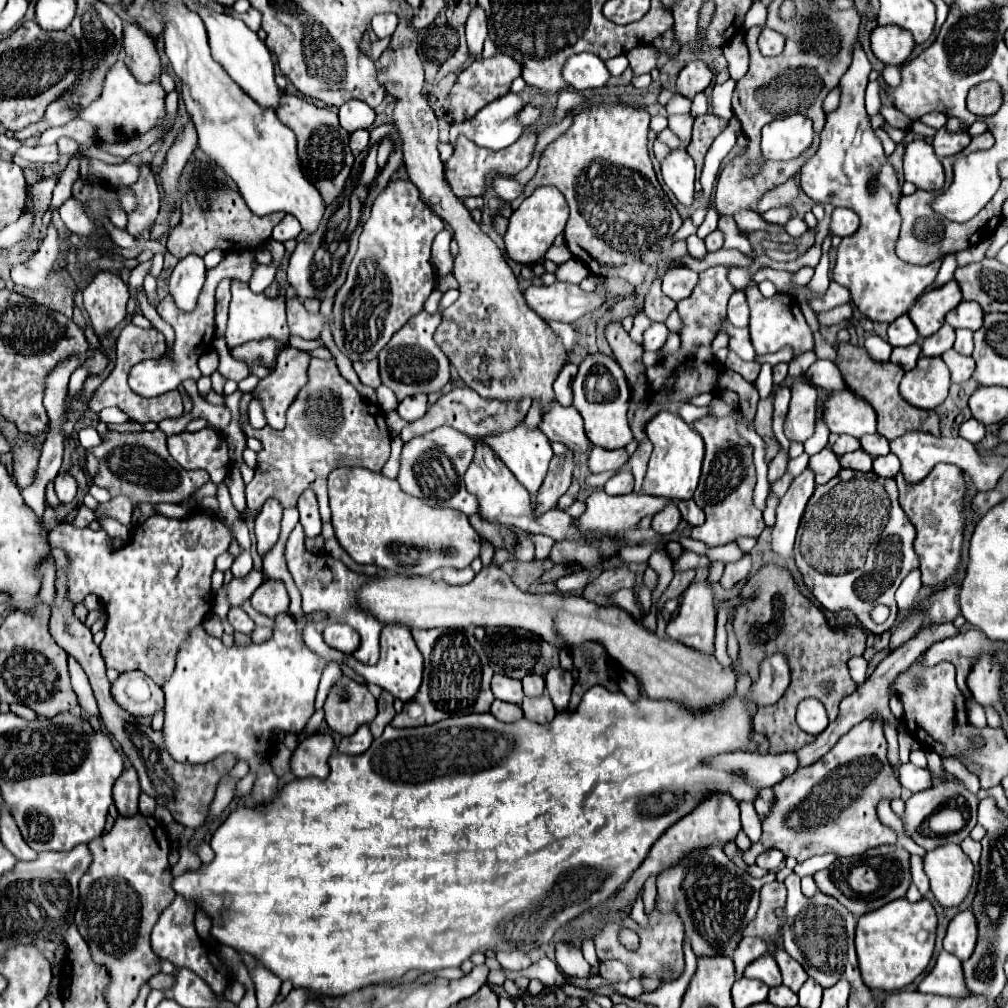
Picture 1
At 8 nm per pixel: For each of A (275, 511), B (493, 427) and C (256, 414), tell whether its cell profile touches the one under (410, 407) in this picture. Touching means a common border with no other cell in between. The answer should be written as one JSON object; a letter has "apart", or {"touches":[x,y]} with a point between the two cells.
{"A":"apart","B":{"touches":[421,417]},"C":"apart"}

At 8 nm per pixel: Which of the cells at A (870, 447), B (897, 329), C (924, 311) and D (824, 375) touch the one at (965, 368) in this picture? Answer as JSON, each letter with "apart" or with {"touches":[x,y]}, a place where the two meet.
{"A":"apart","B":"apart","C":"apart","D":"apart"}

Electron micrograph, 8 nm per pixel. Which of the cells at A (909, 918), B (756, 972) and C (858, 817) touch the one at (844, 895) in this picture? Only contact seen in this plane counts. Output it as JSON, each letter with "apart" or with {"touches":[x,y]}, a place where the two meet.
{"A":{"touches":[880,906]},"B":"apart","C":{"touches":[868,850]}}

